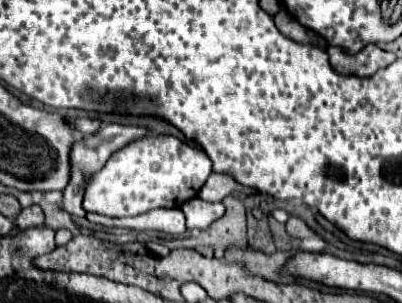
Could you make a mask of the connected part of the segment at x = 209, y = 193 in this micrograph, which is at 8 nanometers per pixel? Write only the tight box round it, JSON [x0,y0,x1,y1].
[198,173,240,202]

